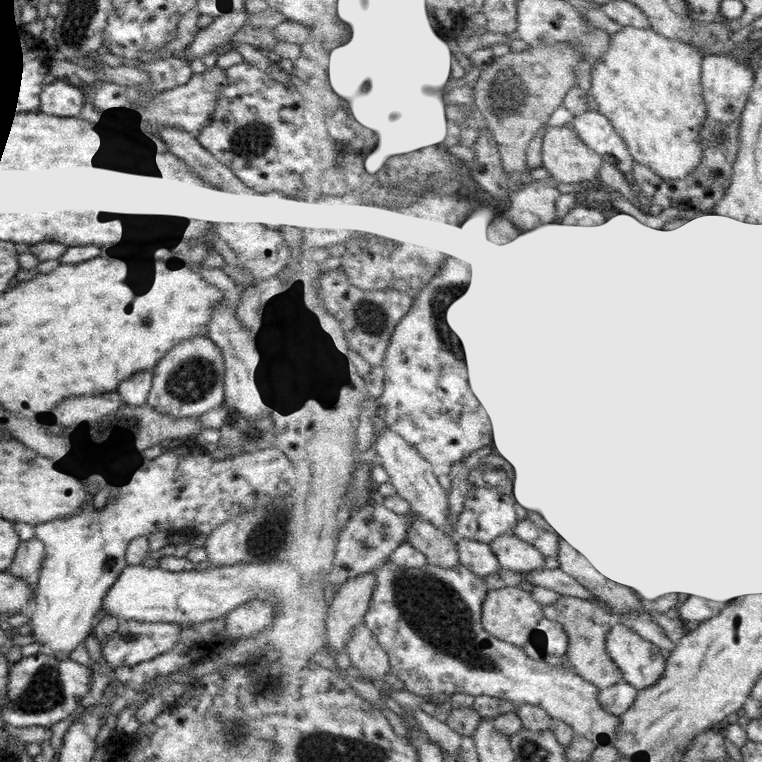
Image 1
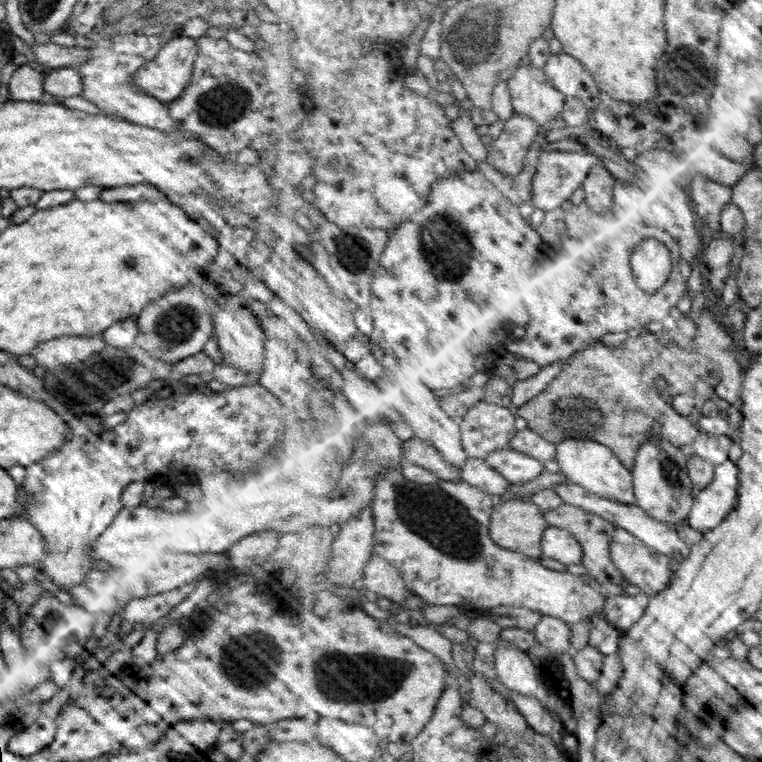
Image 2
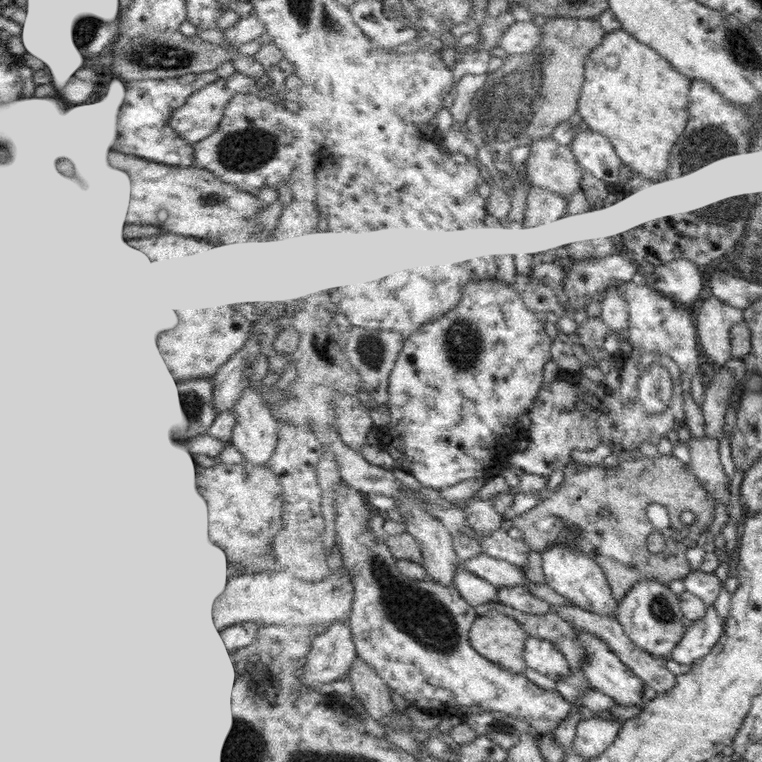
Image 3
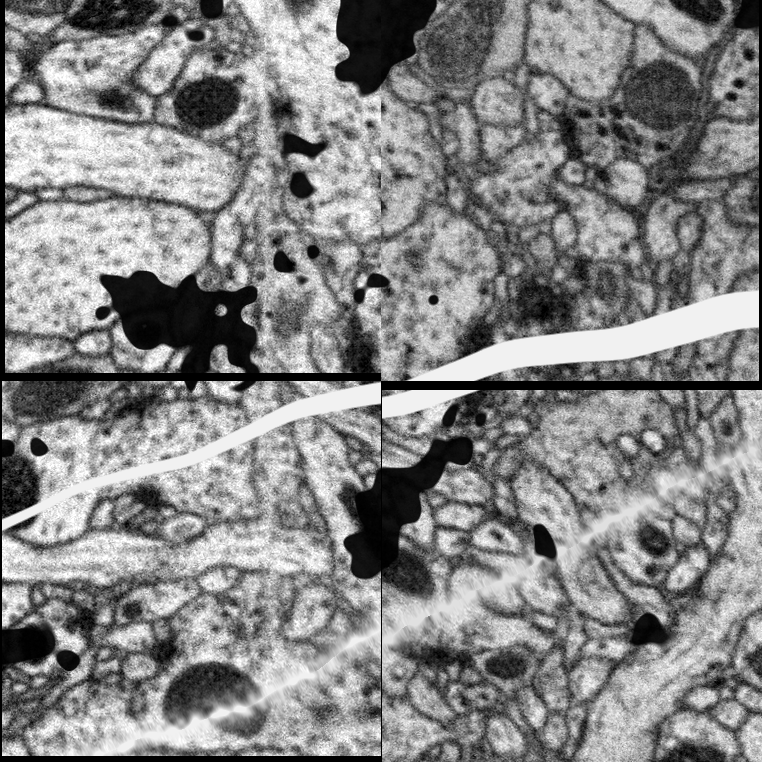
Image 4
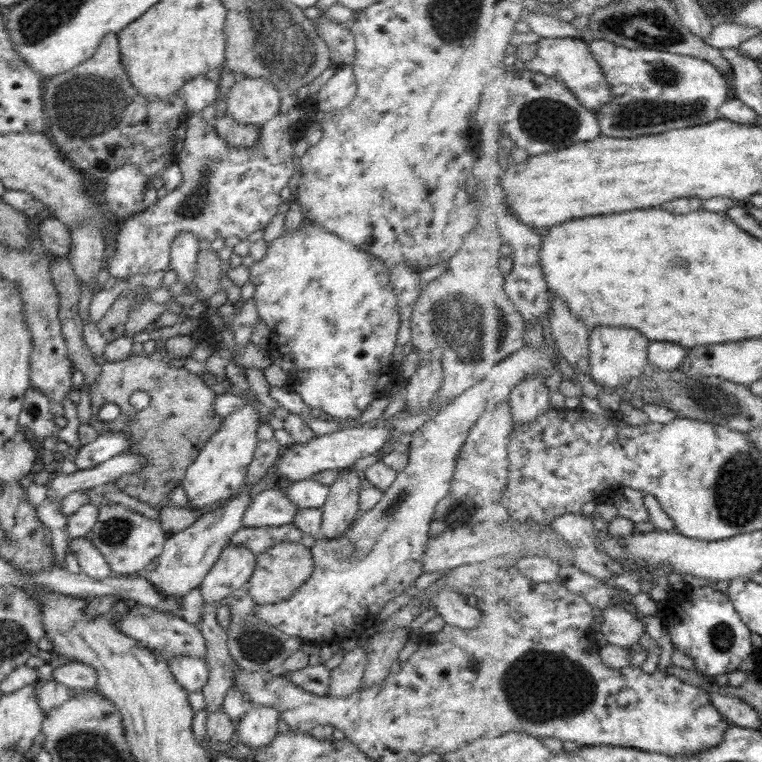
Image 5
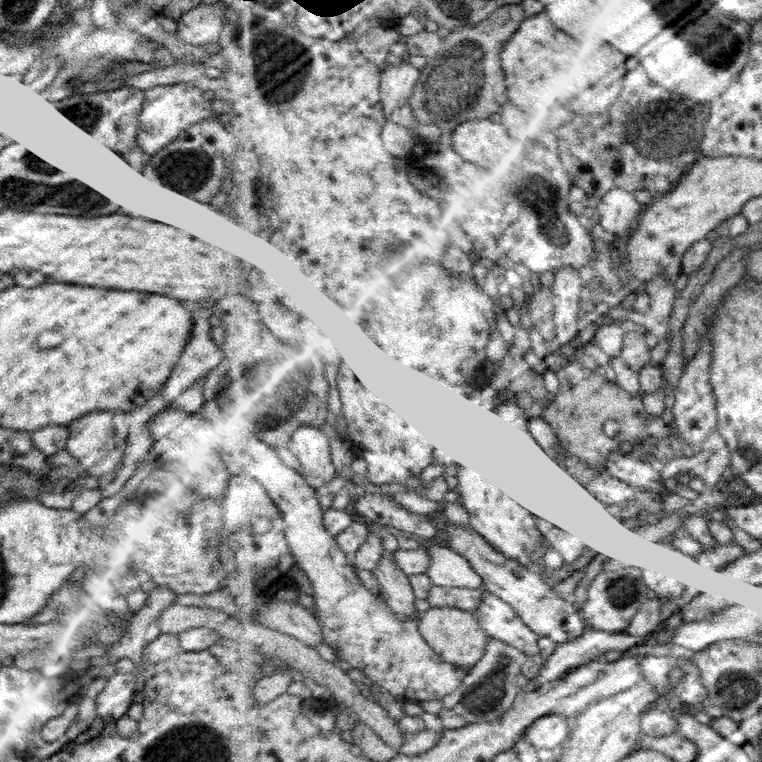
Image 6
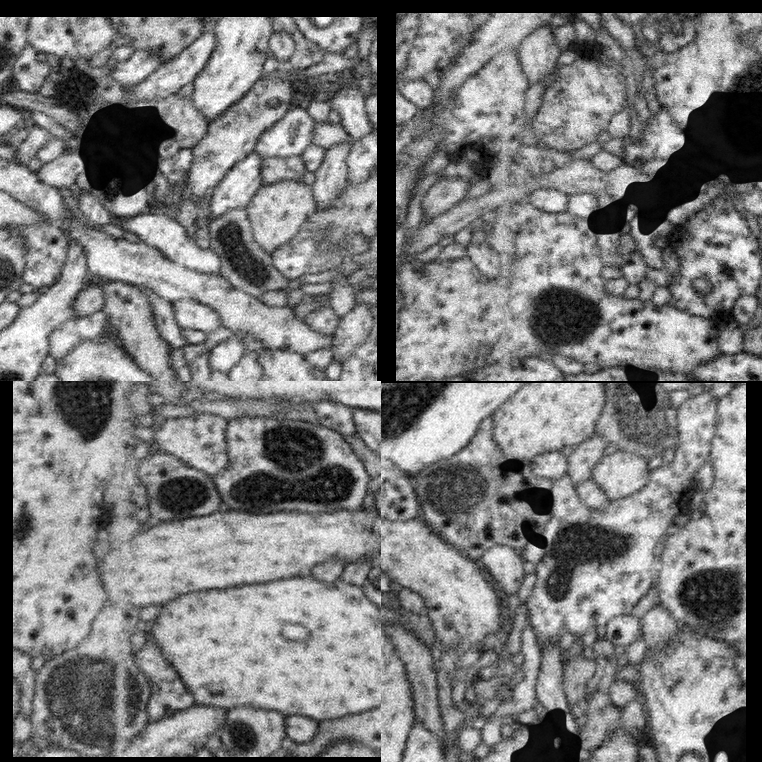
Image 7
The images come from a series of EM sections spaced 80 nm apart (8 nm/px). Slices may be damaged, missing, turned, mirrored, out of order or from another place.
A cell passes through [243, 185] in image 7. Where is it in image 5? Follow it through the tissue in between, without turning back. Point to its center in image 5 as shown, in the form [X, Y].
[228, 573]

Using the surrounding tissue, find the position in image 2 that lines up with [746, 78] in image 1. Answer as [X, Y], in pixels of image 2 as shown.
[711, 9]

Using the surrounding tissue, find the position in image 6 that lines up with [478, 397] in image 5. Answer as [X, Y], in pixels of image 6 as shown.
[258, 456]

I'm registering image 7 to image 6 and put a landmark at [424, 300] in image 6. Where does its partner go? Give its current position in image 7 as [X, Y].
[691, 651]

